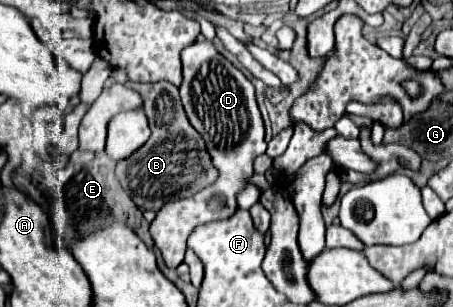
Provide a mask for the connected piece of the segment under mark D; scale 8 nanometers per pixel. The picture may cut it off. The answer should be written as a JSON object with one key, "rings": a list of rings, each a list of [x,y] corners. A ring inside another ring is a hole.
{"rings":[[[201,40],[187,46],[181,52],[181,64],[181,102],[189,122],[203,136],[215,168],[219,168],[219,180],[211,188],[205,188],[187,200],[165,204],[151,222],[151,238],[161,250],[161,256],[169,268],[177,268],[183,262],[187,238],[197,226],[225,220],[237,210],[235,194],[247,186],[245,180],[253,174],[253,160],[267,150],[255,86],[239,68],[235,68],[225,56],[217,52],[213,40]]]}

